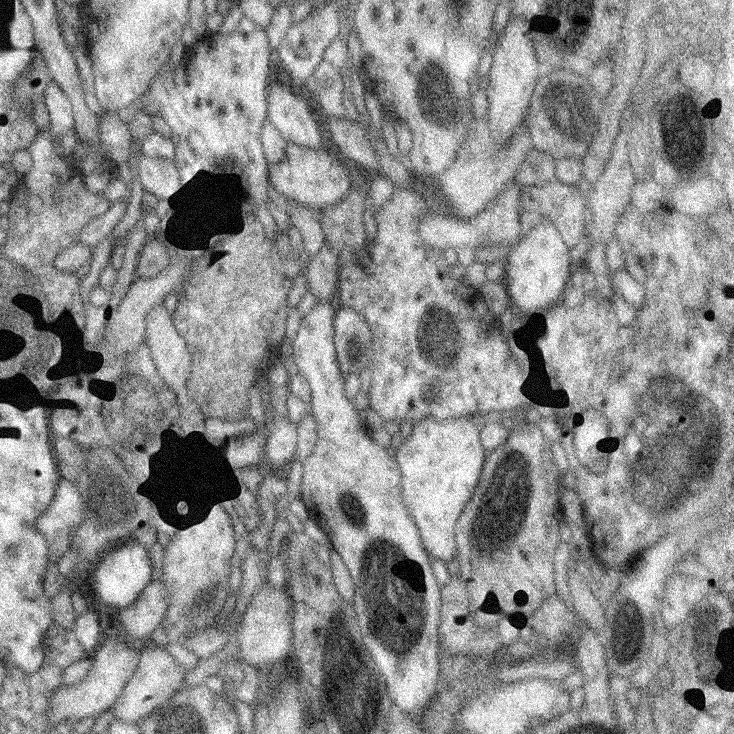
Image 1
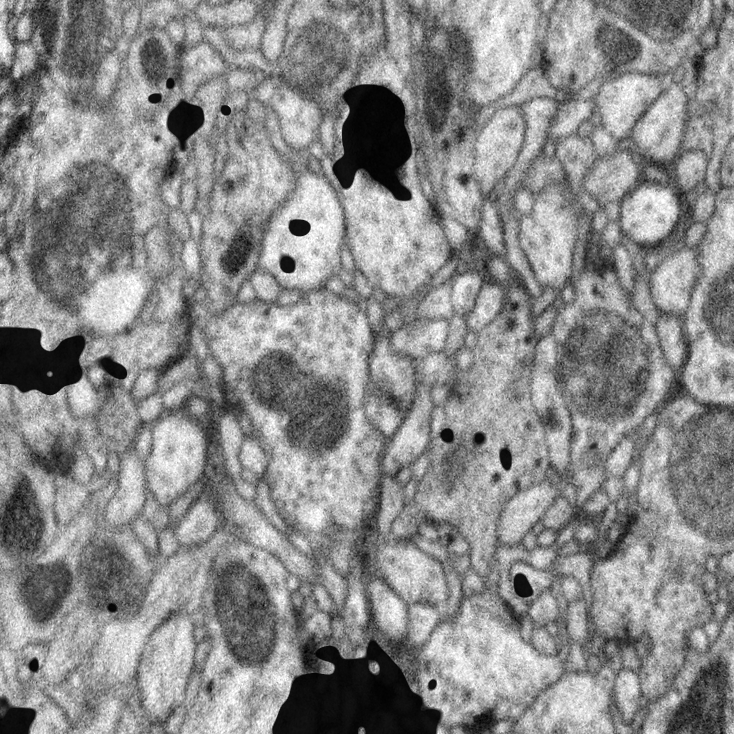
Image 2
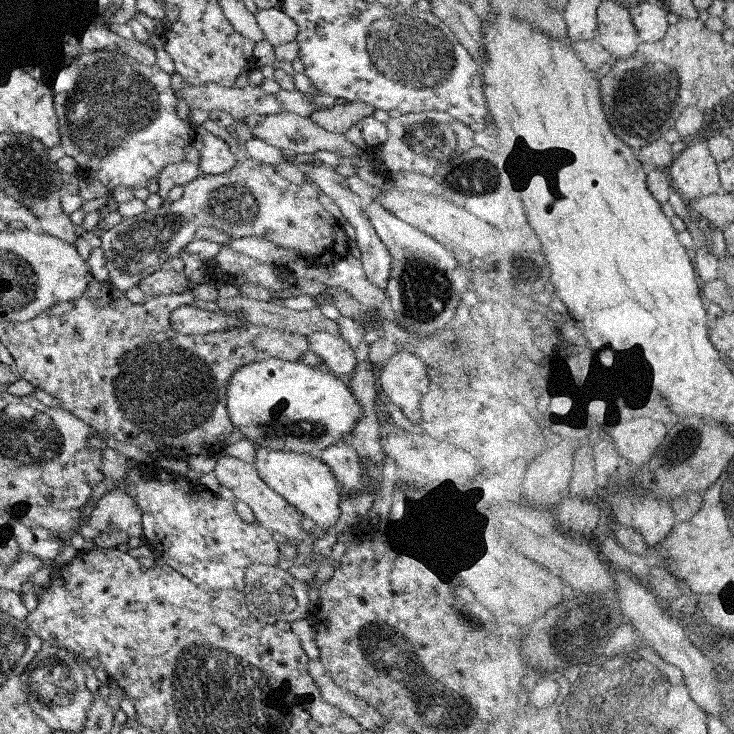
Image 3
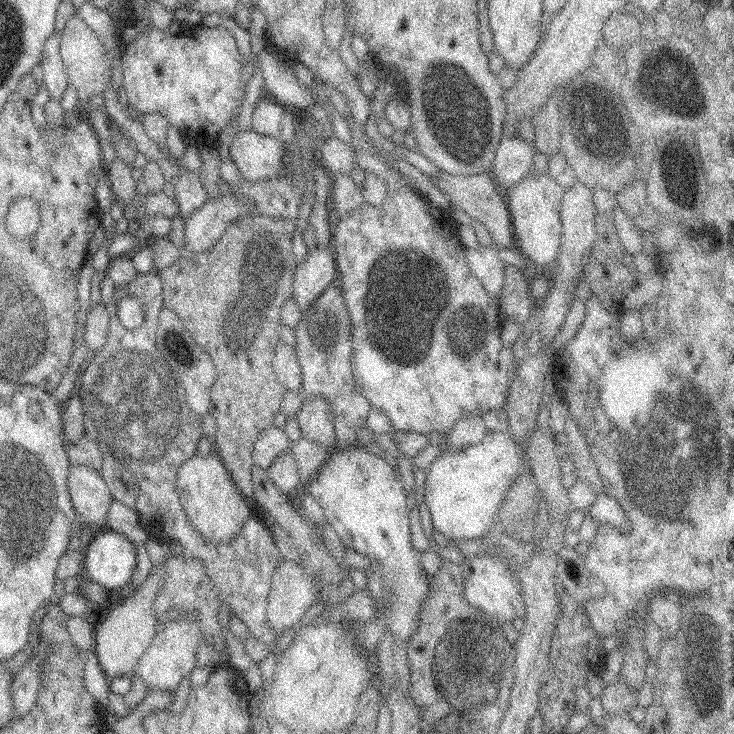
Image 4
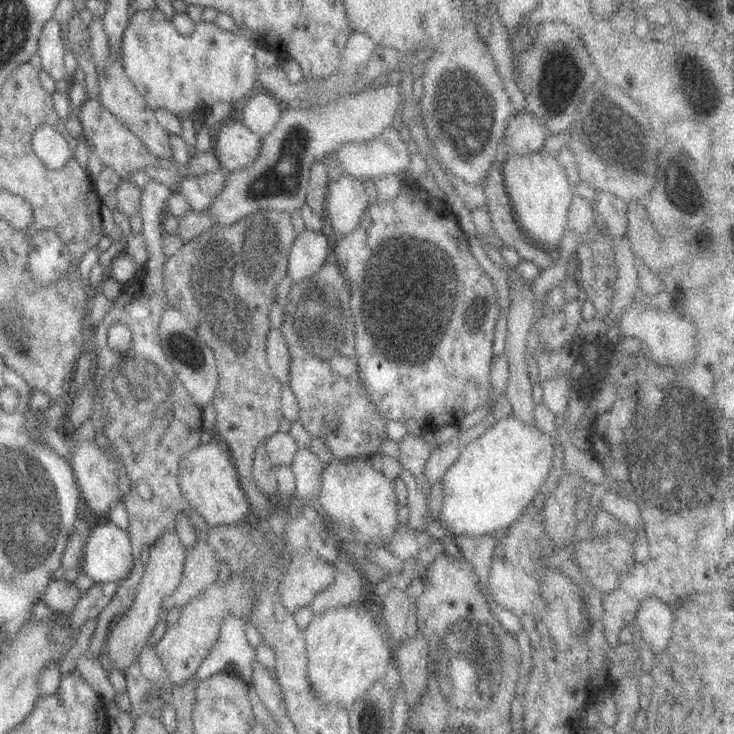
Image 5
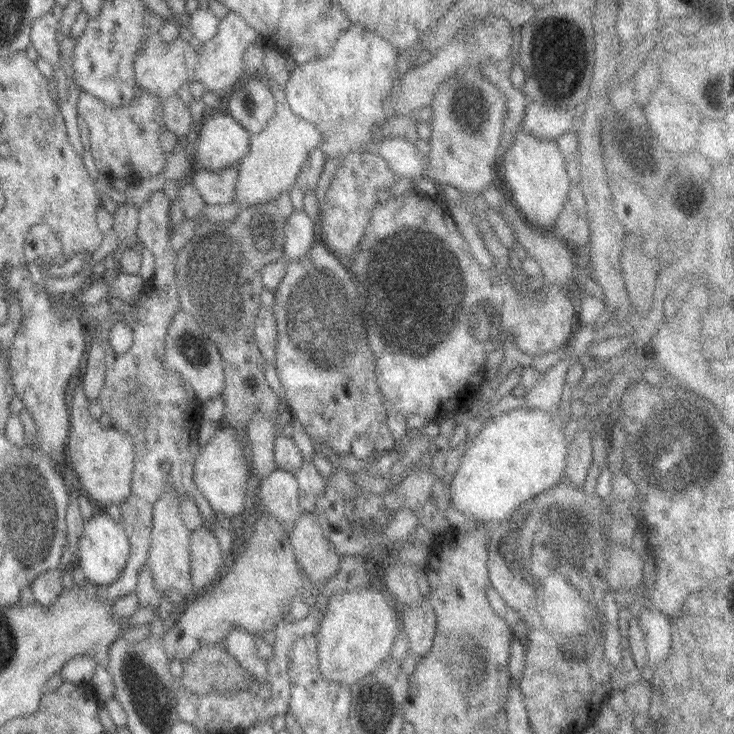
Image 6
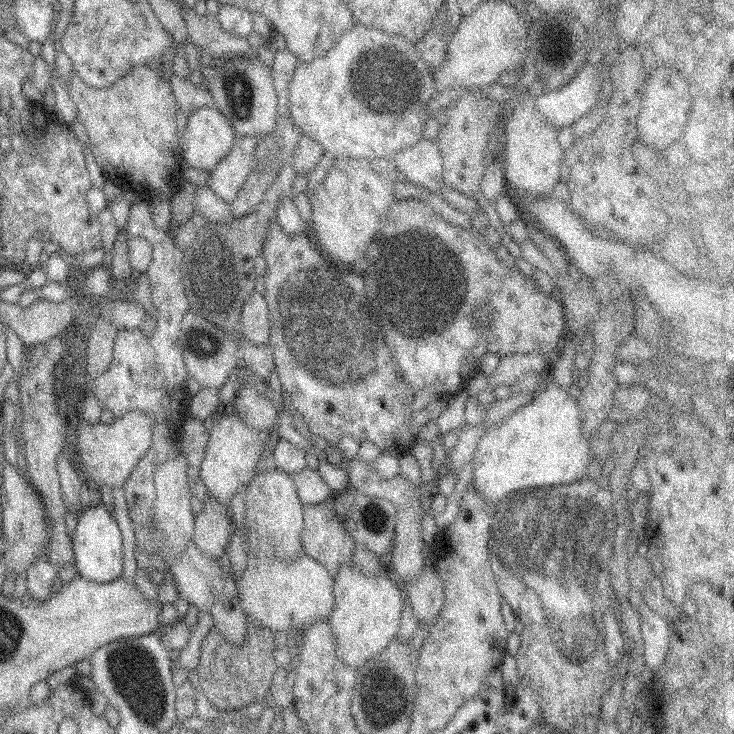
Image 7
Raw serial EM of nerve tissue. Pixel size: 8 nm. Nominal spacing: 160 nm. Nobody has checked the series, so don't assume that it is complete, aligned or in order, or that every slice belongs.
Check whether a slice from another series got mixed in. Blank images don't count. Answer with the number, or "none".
3

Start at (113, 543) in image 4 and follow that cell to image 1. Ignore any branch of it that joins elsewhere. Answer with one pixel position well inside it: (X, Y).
(120, 577)

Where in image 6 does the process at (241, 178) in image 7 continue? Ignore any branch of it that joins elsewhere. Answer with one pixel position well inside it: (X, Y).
(214, 188)

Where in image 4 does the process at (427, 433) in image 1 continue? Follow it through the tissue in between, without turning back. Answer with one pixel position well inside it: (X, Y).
(464, 488)

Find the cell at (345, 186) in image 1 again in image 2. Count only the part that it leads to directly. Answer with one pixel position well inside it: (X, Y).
(416, 576)

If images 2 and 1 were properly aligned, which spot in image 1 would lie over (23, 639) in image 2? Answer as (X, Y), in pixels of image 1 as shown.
(660, 41)

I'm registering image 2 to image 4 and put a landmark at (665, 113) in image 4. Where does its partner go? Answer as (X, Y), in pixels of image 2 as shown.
(30, 567)

